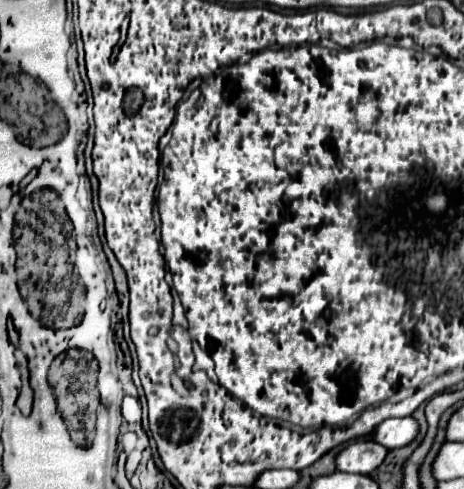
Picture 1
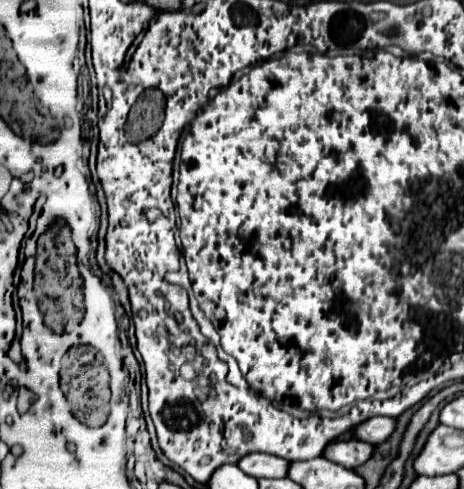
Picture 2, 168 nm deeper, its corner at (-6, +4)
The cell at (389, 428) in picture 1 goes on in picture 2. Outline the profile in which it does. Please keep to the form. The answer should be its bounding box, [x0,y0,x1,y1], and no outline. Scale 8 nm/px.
[354,417,396,445]

